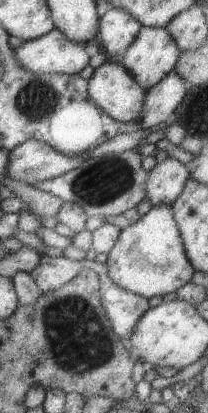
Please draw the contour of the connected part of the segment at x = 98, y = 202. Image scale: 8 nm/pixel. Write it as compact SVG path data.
M135 150L123 153L112 153L99 157L87 157L74 170L61 174L53 180L35 182L34 188L61 198L63 202L71 202L81 206L87 217L106 218L123 214L137 207L146 198L149 172L143 168L142 157Z

